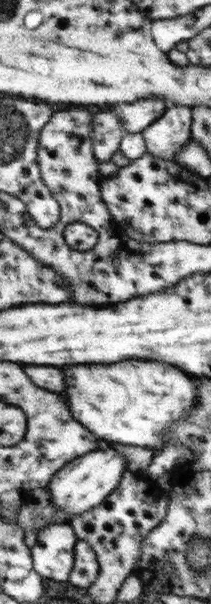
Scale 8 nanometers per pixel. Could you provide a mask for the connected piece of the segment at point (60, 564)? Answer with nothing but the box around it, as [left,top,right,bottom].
[32,522,79,581]

